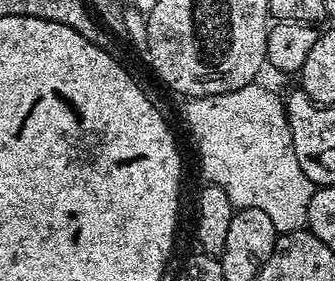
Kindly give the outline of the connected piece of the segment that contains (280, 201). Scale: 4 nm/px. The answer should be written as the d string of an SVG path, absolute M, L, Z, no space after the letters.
M255 81L244 89L232 89L228 93L216 93L212 97L187 98L186 123L198 150L198 163L213 186L224 189L228 201L235 209L260 209L276 226L279 234L303 230L306 227L307 207L315 184L300 169L295 150L292 149L291 129L286 117L283 98Z

